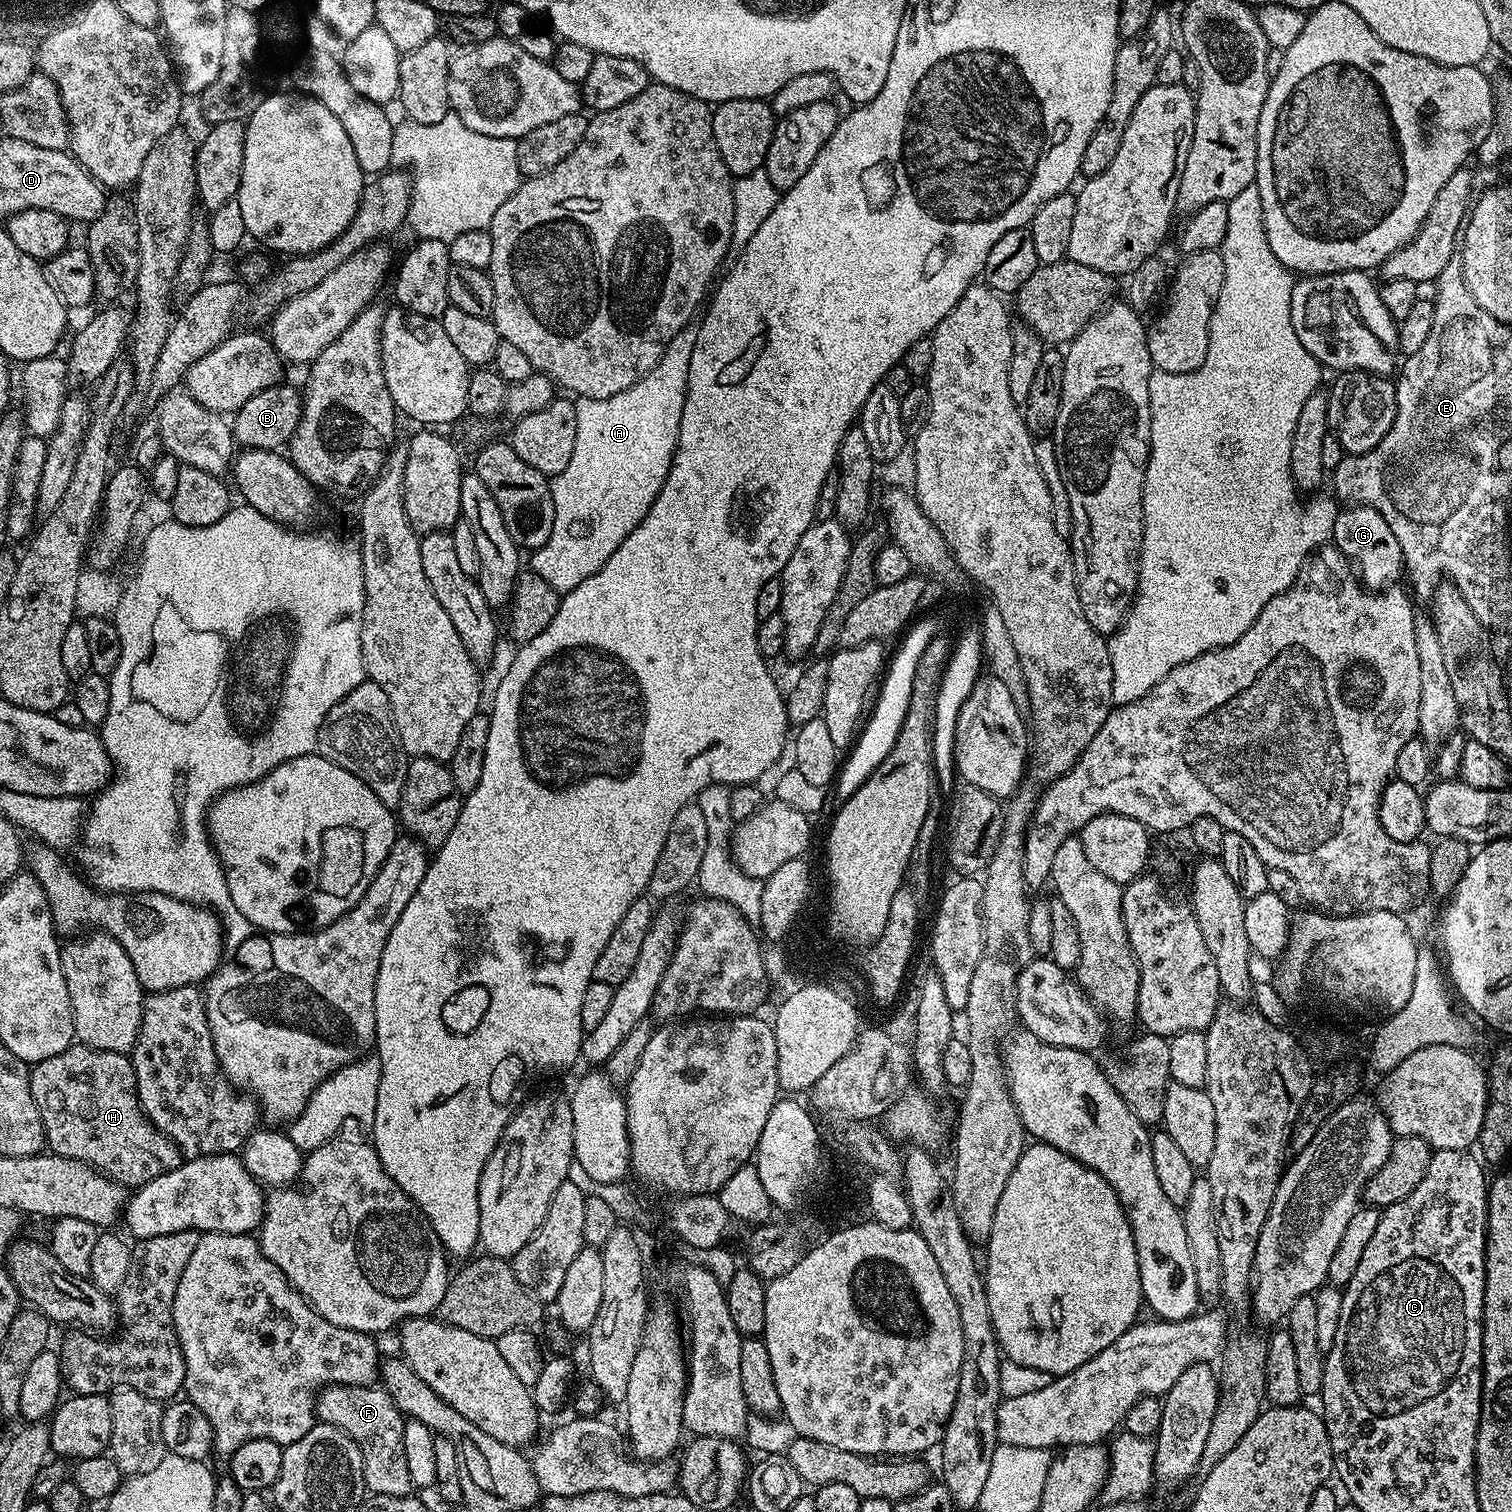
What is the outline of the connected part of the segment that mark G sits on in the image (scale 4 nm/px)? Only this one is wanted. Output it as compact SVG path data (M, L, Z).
M1344 506L1334 518L1331 543L1350 561L1361 585L1368 590L1383 590L1393 587L1405 571L1402 546L1394 538L1394 530L1386 526L1386 518L1377 508L1367 506Z

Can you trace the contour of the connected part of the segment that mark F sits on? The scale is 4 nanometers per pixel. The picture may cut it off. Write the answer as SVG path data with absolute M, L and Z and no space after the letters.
M329 1384L321 1388L316 1397L316 1414L321 1421L333 1424L351 1436L354 1443L359 1444L364 1459L364 1486L369 1493L378 1496L407 1496L413 1491L410 1482L410 1470L406 1470L406 1450L402 1446L402 1430L406 1419L398 1410L394 1398L383 1386L366 1384Z

